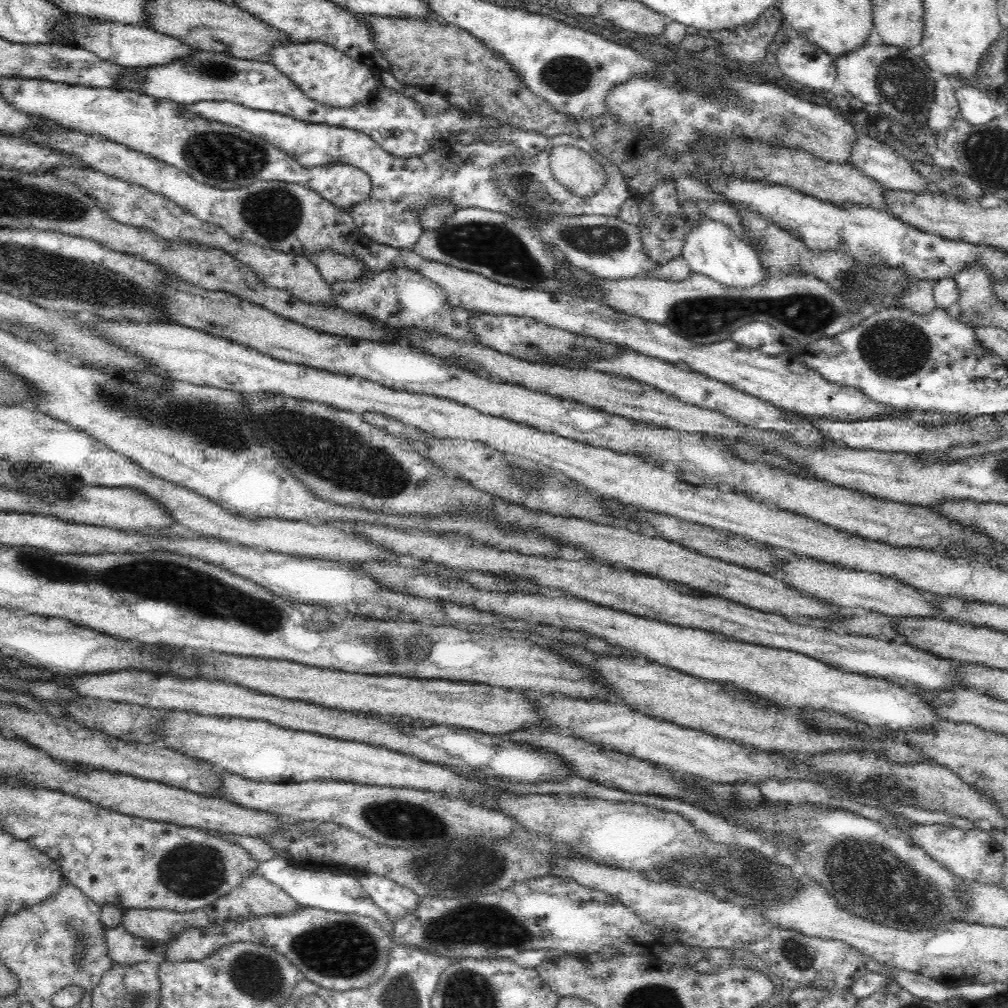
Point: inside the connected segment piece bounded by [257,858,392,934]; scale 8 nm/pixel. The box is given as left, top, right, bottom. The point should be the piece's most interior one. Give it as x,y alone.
313,888

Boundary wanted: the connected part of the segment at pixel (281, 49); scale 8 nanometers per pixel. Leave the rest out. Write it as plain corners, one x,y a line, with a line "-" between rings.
321,41
280,42
270,46
268,63
284,73
308,99
332,108
348,108
369,99
380,86
378,71

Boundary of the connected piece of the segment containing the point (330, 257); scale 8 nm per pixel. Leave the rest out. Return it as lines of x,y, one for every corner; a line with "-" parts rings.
324,251
308,258
320,271
323,279
328,283
353,281
362,275
364,265
354,257
340,256
334,251

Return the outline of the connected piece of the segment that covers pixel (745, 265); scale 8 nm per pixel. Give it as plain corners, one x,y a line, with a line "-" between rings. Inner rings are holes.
700,216
696,226
692,227
686,236
681,254
691,270
710,276
725,286
736,288
748,288
767,277
754,248
738,239
724,222
712,220
709,216

